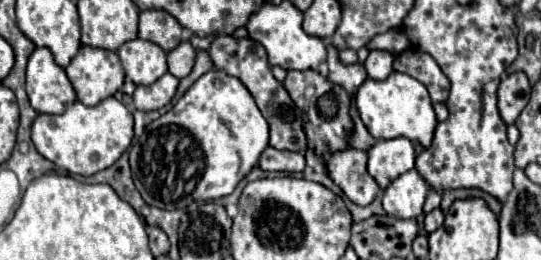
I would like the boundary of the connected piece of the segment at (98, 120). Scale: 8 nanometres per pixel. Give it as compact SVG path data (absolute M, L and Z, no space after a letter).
M106 98L98 106L84 106L74 102L60 116L40 114L32 124L32 142L36 150L58 168L70 174L92 176L114 164L122 152L128 150L134 136L134 120L128 108L116 98Z

